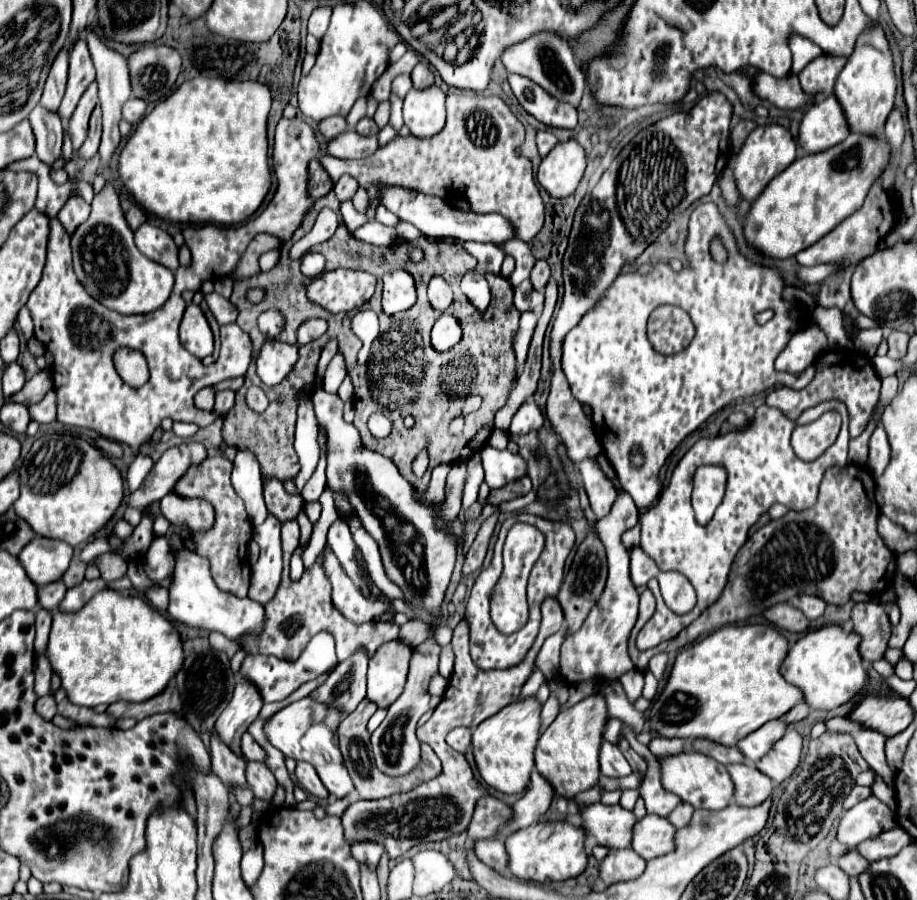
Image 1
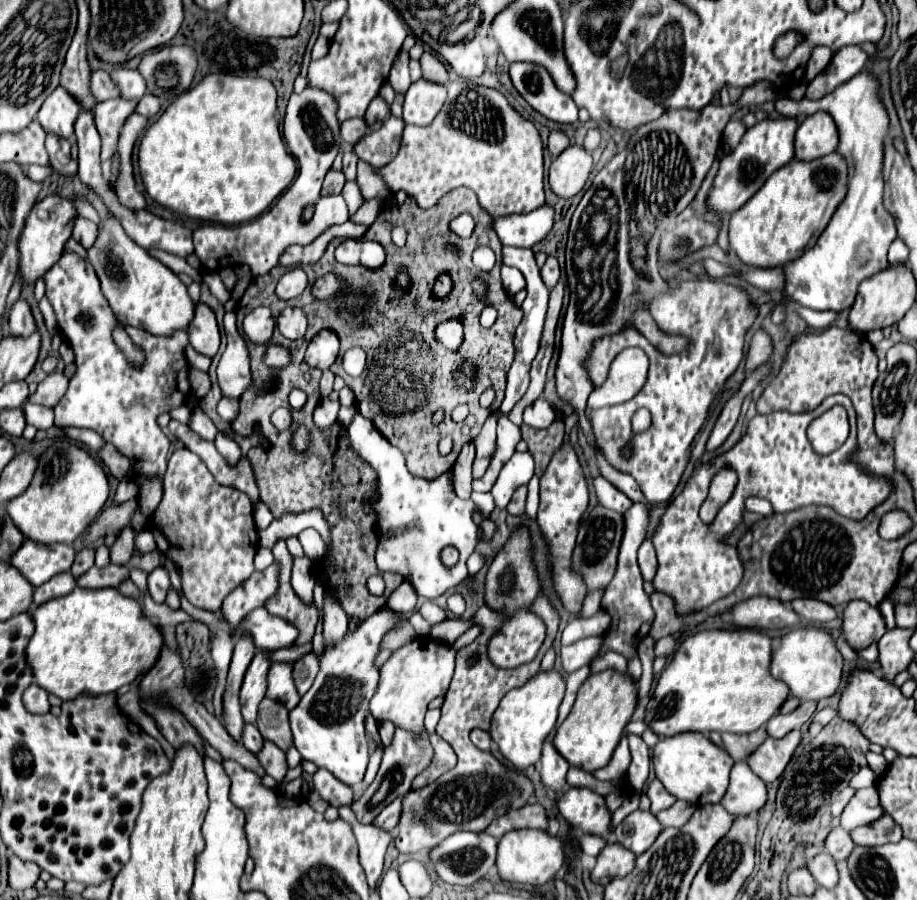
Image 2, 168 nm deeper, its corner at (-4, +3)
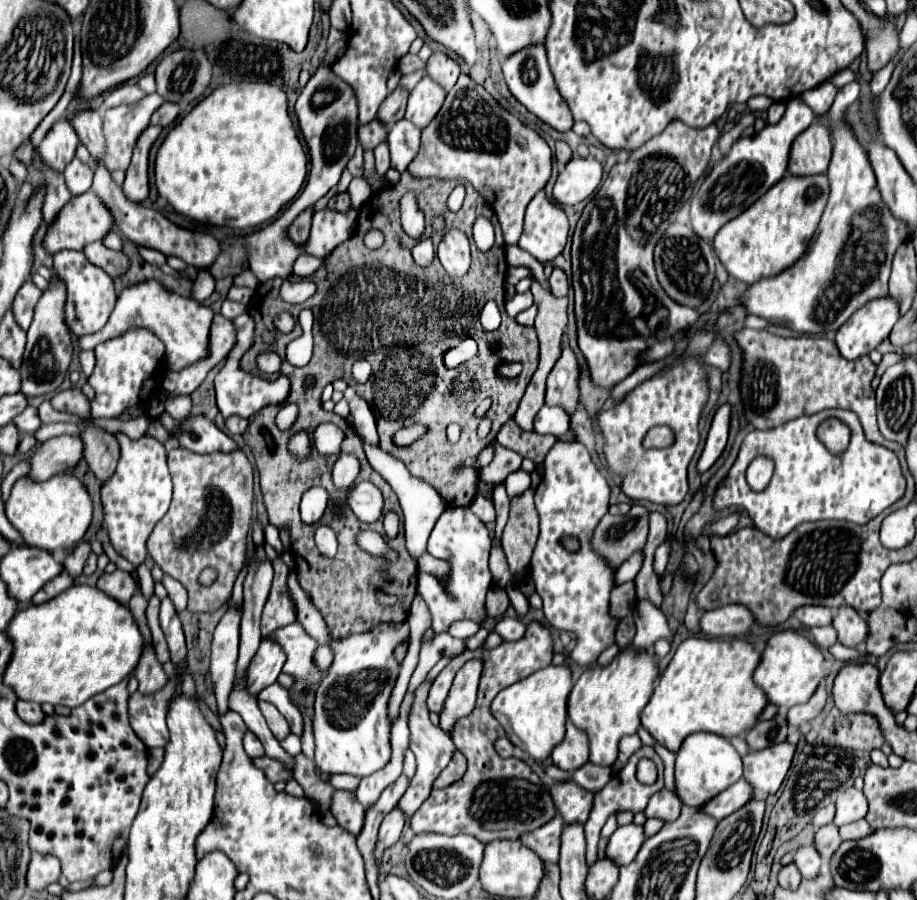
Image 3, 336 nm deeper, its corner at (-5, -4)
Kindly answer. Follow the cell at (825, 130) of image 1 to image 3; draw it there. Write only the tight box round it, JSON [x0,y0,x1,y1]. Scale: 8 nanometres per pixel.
[788,123,832,175]

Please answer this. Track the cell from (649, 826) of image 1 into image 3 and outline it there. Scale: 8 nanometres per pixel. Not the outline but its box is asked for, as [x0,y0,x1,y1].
[606,823,646,865]

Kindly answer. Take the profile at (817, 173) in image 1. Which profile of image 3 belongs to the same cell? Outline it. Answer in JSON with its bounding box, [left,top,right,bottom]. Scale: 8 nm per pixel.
[714,173,830,285]

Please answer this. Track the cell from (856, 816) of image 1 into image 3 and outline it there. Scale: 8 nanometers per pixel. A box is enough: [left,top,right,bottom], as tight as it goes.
[834,787,868,827]

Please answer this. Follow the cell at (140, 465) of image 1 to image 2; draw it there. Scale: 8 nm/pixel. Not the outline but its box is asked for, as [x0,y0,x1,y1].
[113,480,137,506]

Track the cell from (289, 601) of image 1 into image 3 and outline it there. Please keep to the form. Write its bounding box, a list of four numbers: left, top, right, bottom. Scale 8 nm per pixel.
[262,559,296,637]

